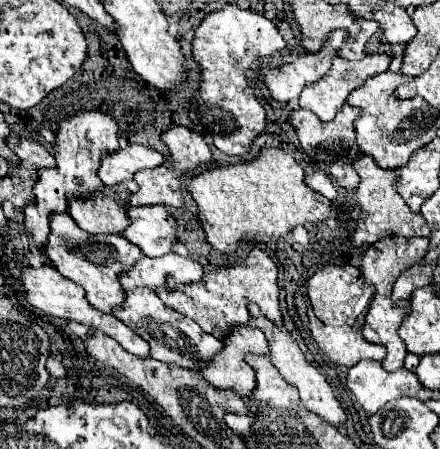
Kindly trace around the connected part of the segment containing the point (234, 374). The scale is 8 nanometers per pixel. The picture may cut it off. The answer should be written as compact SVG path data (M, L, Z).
M242 326L240 330L232 330L232 334L228 336L228 342L224 346L224 354L220 354L220 358L216 358L216 362L212 364L202 364L202 376L218 390L232 390L234 394L242 396L244 400L248 400L248 396L256 390L256 372L250 364L246 364L246 356L248 354L258 354L258 356L268 356L268 340L264 336L264 332L260 332L254 326Z

